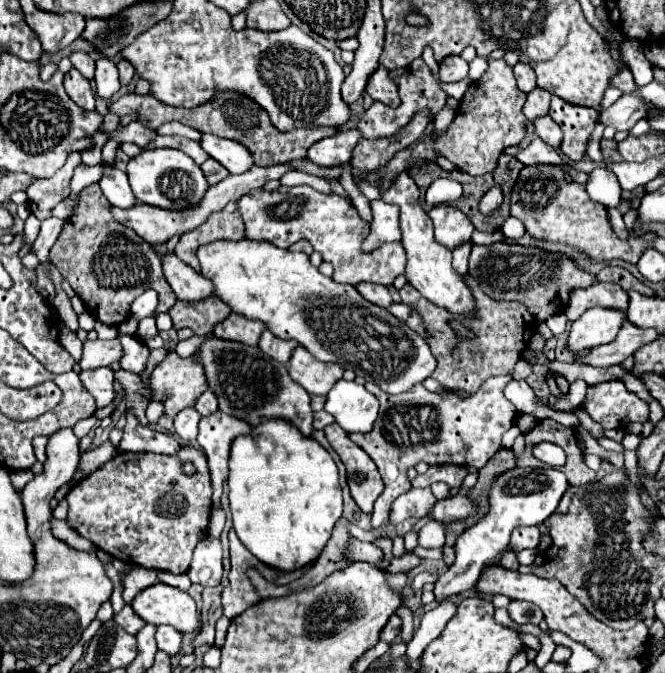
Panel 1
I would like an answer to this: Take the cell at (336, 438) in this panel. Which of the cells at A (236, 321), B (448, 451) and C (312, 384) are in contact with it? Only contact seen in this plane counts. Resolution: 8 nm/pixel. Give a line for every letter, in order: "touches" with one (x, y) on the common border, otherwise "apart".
A: apart
B: touches (375, 466)
C: apart

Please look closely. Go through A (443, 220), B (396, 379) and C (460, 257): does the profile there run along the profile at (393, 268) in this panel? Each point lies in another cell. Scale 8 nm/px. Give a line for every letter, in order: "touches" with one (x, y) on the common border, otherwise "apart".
A: apart
B: touches (268, 242)
C: apart

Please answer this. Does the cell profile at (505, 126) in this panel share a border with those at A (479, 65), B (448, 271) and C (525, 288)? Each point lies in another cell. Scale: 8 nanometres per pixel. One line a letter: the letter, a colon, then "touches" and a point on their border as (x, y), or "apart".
A: touches (483, 73)
B: touches (394, 180)
C: apart

